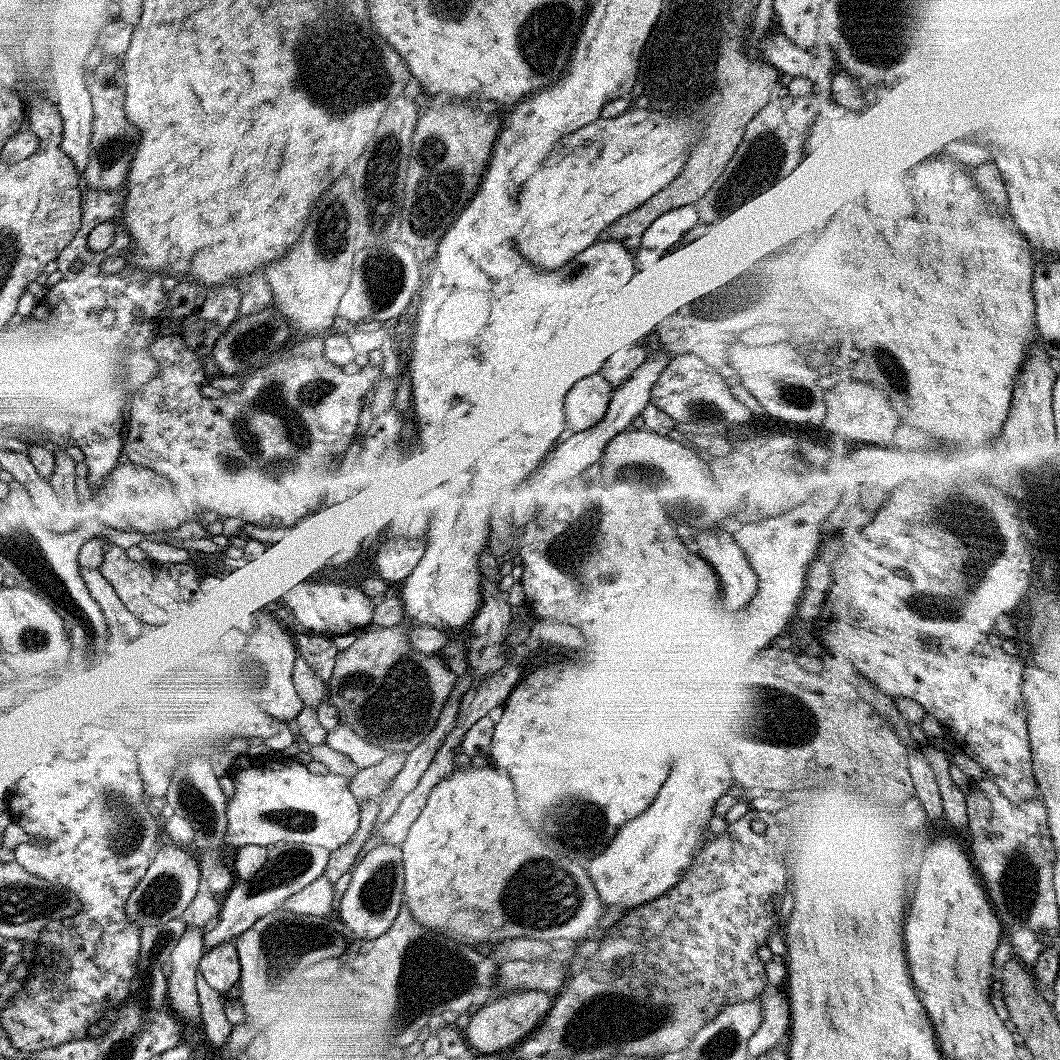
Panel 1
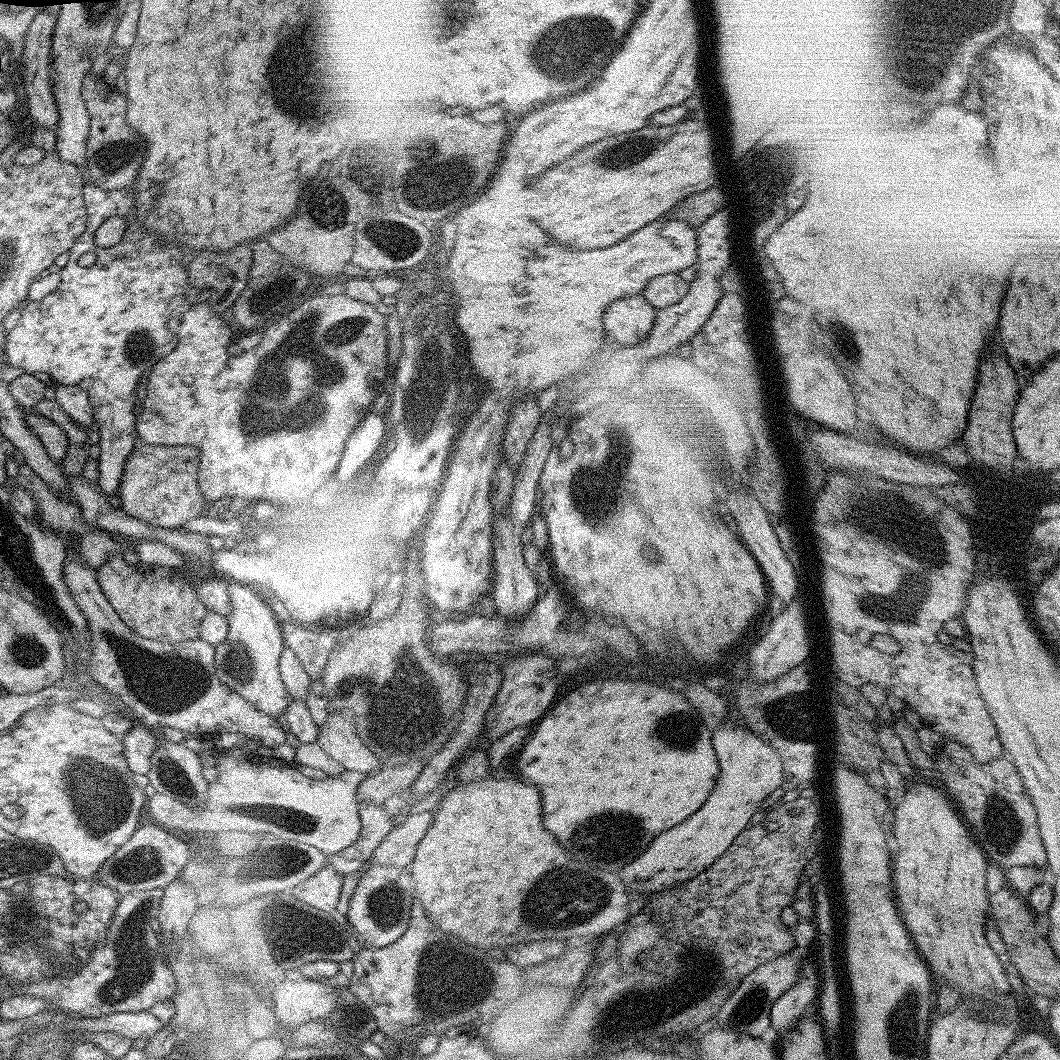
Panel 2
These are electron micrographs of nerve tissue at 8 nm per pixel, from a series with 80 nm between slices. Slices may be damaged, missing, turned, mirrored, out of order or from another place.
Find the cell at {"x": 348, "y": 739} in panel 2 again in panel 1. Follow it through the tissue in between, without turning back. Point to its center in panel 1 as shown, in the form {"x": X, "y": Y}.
{"x": 342, "y": 739}

